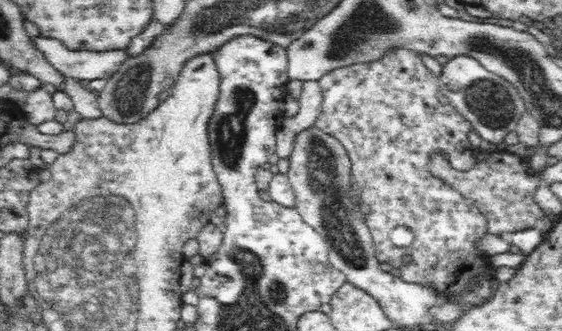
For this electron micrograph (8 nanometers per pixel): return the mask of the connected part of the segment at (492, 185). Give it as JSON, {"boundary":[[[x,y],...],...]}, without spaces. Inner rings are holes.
{"boundary":[[[491,153],[470,170],[456,170],[449,165],[446,154],[434,154],[428,168],[435,178],[454,188],[461,196],[470,199],[487,220],[488,235],[506,235],[509,232],[536,227],[545,220],[543,210],[534,202],[534,194],[542,183],[541,176],[531,168],[526,157],[514,153]]]}

